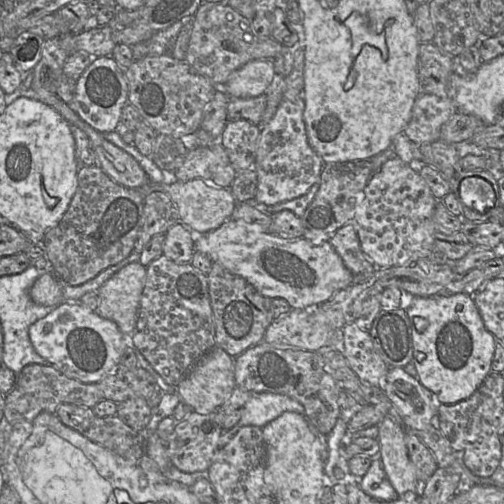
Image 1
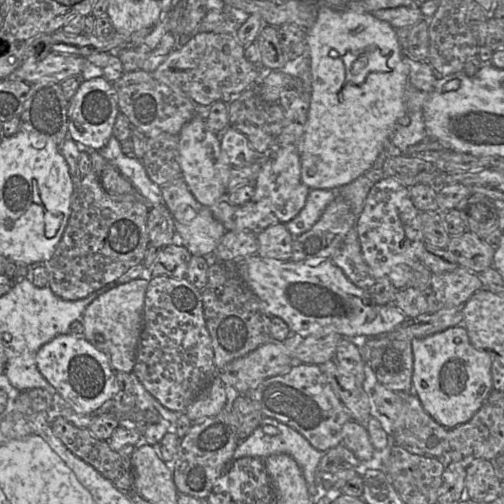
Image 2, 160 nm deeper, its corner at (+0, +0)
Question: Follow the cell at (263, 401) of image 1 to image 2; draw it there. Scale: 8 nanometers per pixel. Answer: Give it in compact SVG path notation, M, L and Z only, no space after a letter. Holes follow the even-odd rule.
M264 417L261 425L258 426L249 437L247 437L245 440L240 440L234 452L233 459L239 459L242 457L257 457L264 460L265 458L276 454L288 454L297 462L307 482L308 490L312 497L312 502L314 502L316 494L315 473L323 453L315 449L307 439L289 426L275 419ZM267 425L275 426L278 429L278 434L266 434L264 432L264 426Z

